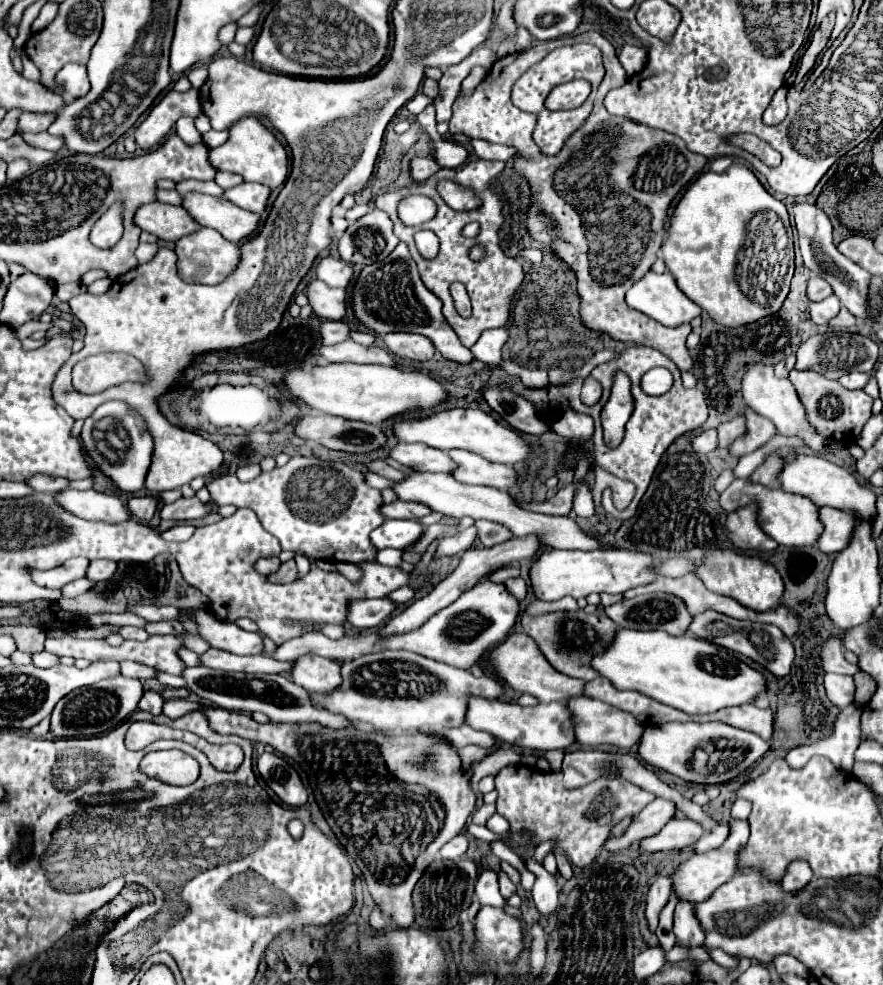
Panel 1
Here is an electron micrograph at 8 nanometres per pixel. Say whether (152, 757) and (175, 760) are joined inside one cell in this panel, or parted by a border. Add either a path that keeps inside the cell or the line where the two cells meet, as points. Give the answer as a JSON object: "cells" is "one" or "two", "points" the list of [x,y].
{"cells":"one","points":[[164,758]]}

